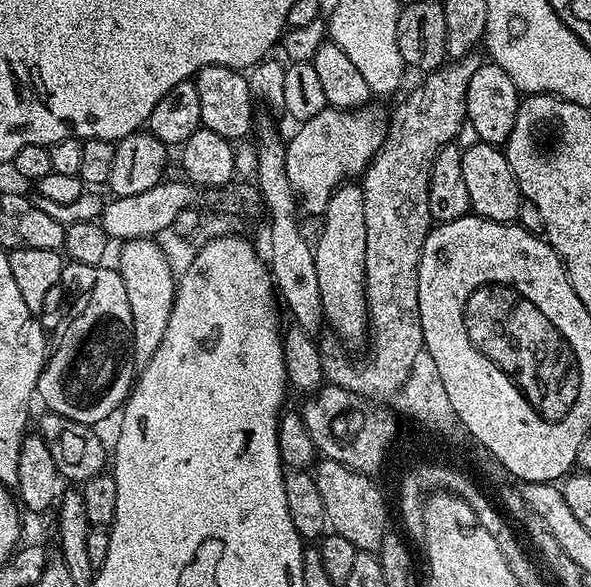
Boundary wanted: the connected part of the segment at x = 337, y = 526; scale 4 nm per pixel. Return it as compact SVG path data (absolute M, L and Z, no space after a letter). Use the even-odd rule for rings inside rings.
M321 457L315 463L314 477L318 493L322 495L322 508L326 512L326 523L331 533L350 540L358 552L379 551L380 541L389 529L388 506L384 503L383 492L372 483L373 479L326 457Z

